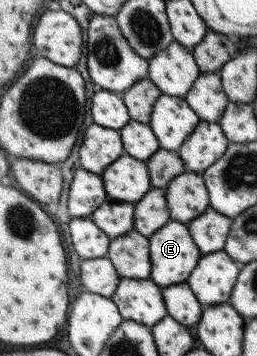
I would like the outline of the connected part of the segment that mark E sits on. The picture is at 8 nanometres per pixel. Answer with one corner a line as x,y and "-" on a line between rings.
169,220
148,238
148,256
150,257
150,272
148,279
157,287
181,284
189,277
201,256
195,248
195,243
189,235
187,224

